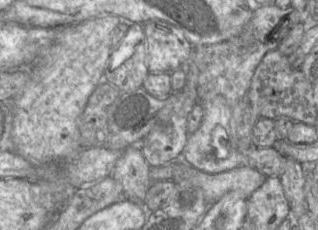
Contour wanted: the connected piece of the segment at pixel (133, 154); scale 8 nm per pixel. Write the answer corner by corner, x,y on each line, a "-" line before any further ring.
133,145
123,151
114,166
112,177
122,186
126,199
143,204
146,192
152,184
150,167
140,146

